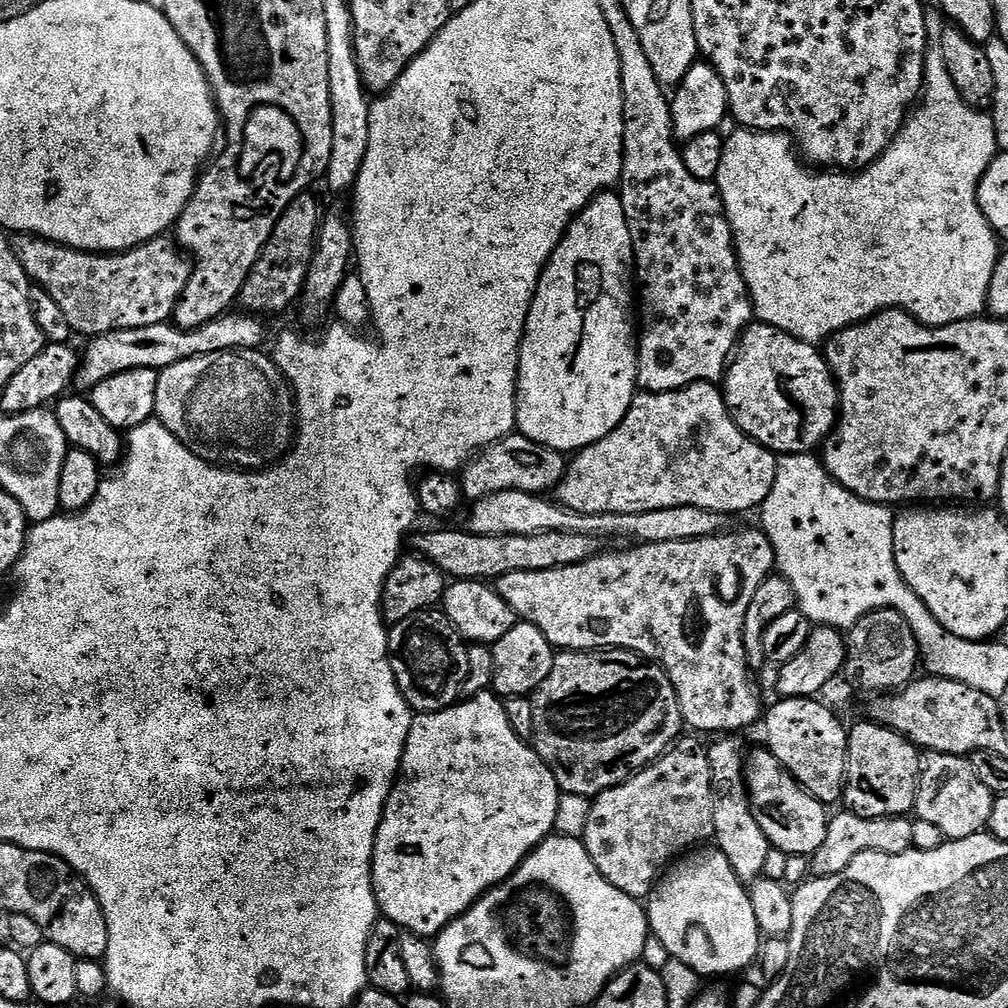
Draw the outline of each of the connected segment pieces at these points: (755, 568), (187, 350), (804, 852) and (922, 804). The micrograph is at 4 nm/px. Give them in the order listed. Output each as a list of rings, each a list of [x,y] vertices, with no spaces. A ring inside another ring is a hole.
[[[753,526],[745,532],[729,534],[717,534],[707,536],[701,540],[687,540],[686,542],[658,542],[657,544],[641,544],[632,546],[629,552],[608,552],[597,554],[591,560],[584,560],[580,564],[571,564],[561,568],[550,570],[518,570],[495,581],[494,587],[509,606],[514,609],[517,617],[523,623],[538,626],[542,634],[551,642],[553,649],[567,650],[570,652],[591,652],[593,650],[623,650],[634,652],[637,656],[643,656],[649,662],[655,662],[663,668],[665,674],[676,691],[676,697],[680,703],[680,713],[684,716],[684,723],[690,729],[697,728],[700,732],[716,732],[712,734],[740,734],[743,728],[748,728],[752,723],[759,721],[762,716],[760,708],[760,692],[752,681],[750,665],[748,663],[748,651],[744,648],[744,619],[750,601],[758,591],[758,586],[767,576],[773,575],[776,568],[776,552],[772,543],[768,541],[768,535],[759,527]]]
[[[232,310],[217,320],[206,322],[206,326],[197,328],[177,328],[175,323],[165,322],[154,326],[138,326],[134,330],[114,330],[101,336],[93,336],[87,341],[88,349],[82,352],[79,361],[75,387],[91,390],[106,382],[114,374],[139,368],[169,368],[178,362],[198,358],[206,354],[218,354],[235,348],[263,349],[268,328],[259,315],[249,314],[243,310]],[[80,387],[80,388],[79,388]]]
[[[760,746],[756,753],[746,760],[746,783],[748,800],[752,804],[752,814],[758,826],[766,834],[773,849],[787,856],[807,856],[811,858],[822,846],[826,838],[830,812],[819,800],[815,800],[774,758],[767,747]]]
[[[928,752],[922,760],[922,771],[916,786],[915,819],[938,826],[945,840],[961,840],[985,831],[992,813],[994,797],[974,774],[971,759],[941,752]]]

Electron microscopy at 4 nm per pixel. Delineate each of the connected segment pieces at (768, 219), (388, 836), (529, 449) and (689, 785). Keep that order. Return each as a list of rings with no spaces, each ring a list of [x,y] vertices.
[[[932,46],[928,49],[926,83],[918,107],[905,120],[904,127],[900,129],[887,151],[862,172],[845,174],[840,170],[813,170],[798,155],[792,137],[782,132],[766,132],[755,138],[757,140],[752,144],[752,160],[733,162],[732,192],[725,191],[723,198],[724,212],[728,215],[732,235],[736,241],[740,269],[748,287],[748,295],[752,297],[755,319],[759,323],[774,326],[807,344],[820,346],[834,334],[855,324],[861,324],[863,320],[877,316],[888,308],[901,308],[904,312],[909,312],[920,324],[926,324],[930,328],[945,328],[947,324],[959,320],[979,317],[985,311],[990,278],[996,269],[997,260],[1002,255],[997,234],[983,216],[977,200],[979,184],[992,160],[998,155],[994,122],[987,111],[971,108],[962,98],[962,94],[958,94],[958,88],[954,86],[954,80],[946,70],[946,62],[939,47]]]
[[[495,691],[479,692],[477,696],[461,699],[452,707],[444,708],[440,712],[426,712],[417,715],[413,719],[412,729],[406,738],[404,757],[400,763],[396,783],[392,785],[392,792],[388,795],[372,851],[372,889],[376,895],[376,907],[379,915],[403,931],[413,932],[415,936],[425,938],[439,936],[447,924],[457,920],[485,892],[498,887],[503,880],[507,880],[512,875],[512,871],[541,842],[553,835],[554,818],[558,814],[558,802],[561,795],[554,774],[546,766],[546,762],[542,762],[535,747],[529,741],[518,738],[518,734],[514,734],[514,729],[510,726],[510,718],[506,718],[504,700],[497,696]]]
[[[513,434],[477,451],[476,455],[465,463],[458,479],[460,488],[464,491],[464,499],[468,502],[475,502],[490,494],[515,488],[520,492],[548,494],[559,485],[565,467],[565,453],[555,452],[554,449],[542,446],[530,438]]]
[[[687,738],[681,739],[659,760],[592,800],[590,822],[586,822],[582,837],[584,849],[590,854],[594,866],[598,866],[602,878],[610,882],[610,886],[622,890],[622,894],[643,901],[673,861],[697,846],[707,845],[713,839],[715,797],[707,751],[691,744]]]

